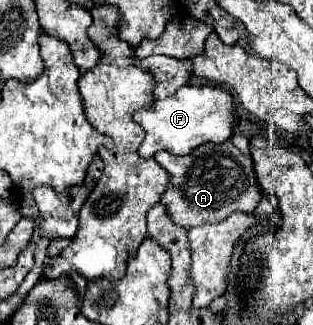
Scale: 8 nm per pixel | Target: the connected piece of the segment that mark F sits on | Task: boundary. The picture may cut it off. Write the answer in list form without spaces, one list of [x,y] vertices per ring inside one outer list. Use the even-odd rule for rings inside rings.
[[[183,86],[173,96],[157,100],[151,108],[141,108],[133,114],[133,120],[147,132],[139,156],[151,158],[157,150],[169,150],[177,156],[191,154],[197,146],[213,142],[223,144],[231,138],[235,126],[233,96],[219,86]]]

